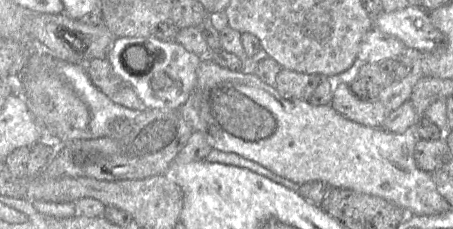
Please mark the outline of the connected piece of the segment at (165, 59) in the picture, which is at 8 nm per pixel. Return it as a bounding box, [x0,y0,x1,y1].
[106,37,201,109]

